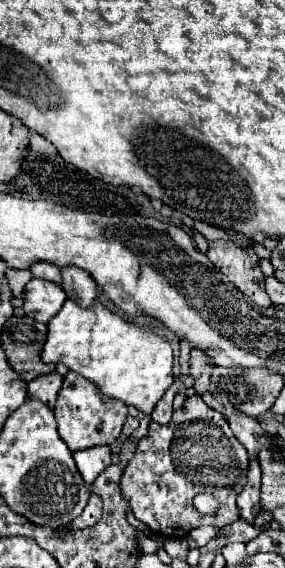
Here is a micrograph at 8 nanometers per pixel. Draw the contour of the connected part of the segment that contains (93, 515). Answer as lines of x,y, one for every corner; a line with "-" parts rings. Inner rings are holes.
92,494
90,500
88,500
88,506
84,508
84,512
74,522
70,522
68,528
88,528
88,526
96,524
100,520
100,516
102,516
102,502
100,502
98,496

